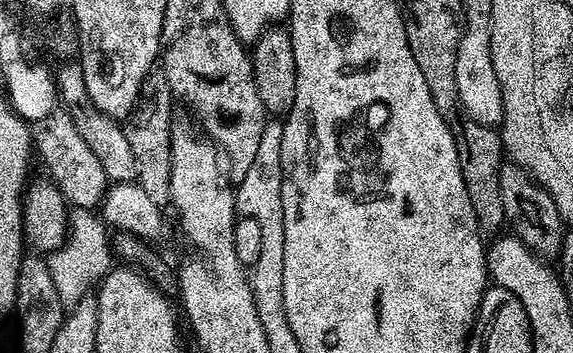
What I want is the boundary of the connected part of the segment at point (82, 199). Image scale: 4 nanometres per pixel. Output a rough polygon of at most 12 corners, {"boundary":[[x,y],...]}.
{"boundary":[[64,107],[31,122],[31,144],[67,204],[97,208],[103,163]]}

